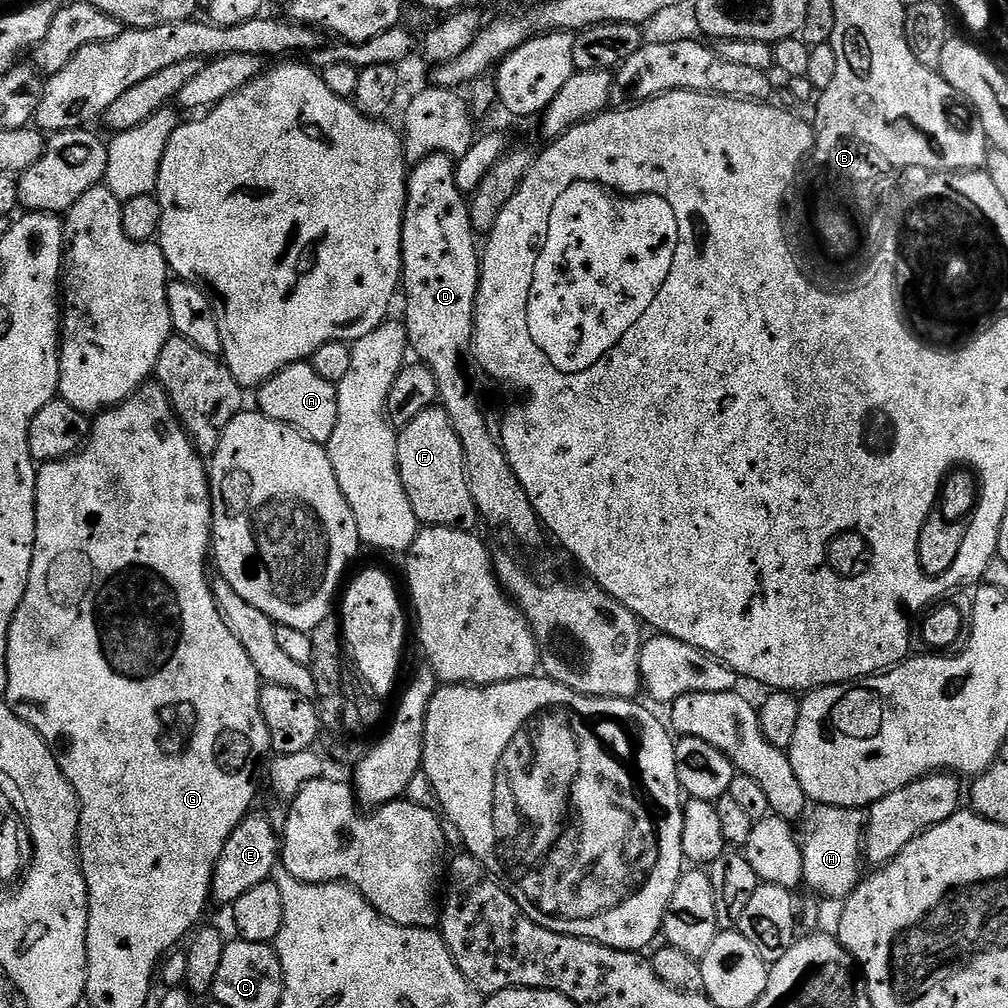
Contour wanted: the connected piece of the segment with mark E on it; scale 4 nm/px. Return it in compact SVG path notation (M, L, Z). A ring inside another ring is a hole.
M249 814L245 816L241 824L226 838L226 846L222 846L222 854L216 863L216 869L212 875L211 899L225 906L235 904L242 894L250 894L254 886L258 886L263 880L269 879L278 867L281 859L282 840L275 828L264 816Z

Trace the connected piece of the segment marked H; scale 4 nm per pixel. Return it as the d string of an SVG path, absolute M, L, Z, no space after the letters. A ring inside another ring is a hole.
M821 807L820 812L812 820L812 829L808 832L808 841L803 841L802 847L804 850L804 884L807 887L812 887L814 891L820 896L833 896L837 902L843 901L850 893L856 888L856 885L860 883L862 879L862 871L860 872L860 860L862 864L862 857L864 856L864 829L866 827L866 816L859 808L826 808Z

